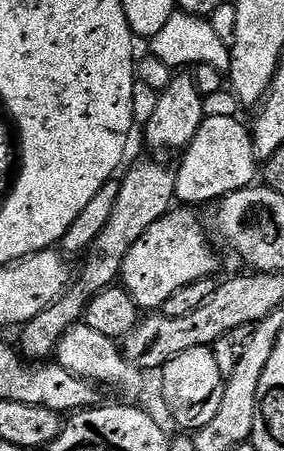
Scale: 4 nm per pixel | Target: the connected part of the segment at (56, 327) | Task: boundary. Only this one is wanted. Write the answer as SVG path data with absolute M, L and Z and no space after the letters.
M138 161L130 169L130 174L126 178L121 178L119 195L116 198L116 205L112 210L111 218L107 225L99 233L99 237L91 243L88 250L86 262L82 265L82 270L77 270L76 276L66 286L64 295L52 307L40 311L36 319L32 319L28 324L21 326L22 345L20 352L26 359L46 359L58 348L58 341L65 335L71 325L77 325L85 318L86 309L90 305L90 300L97 293L103 293L111 288L119 280L122 271L122 260L132 251L136 239L152 227L164 214L175 208L177 172L166 165L161 165L158 161Z

